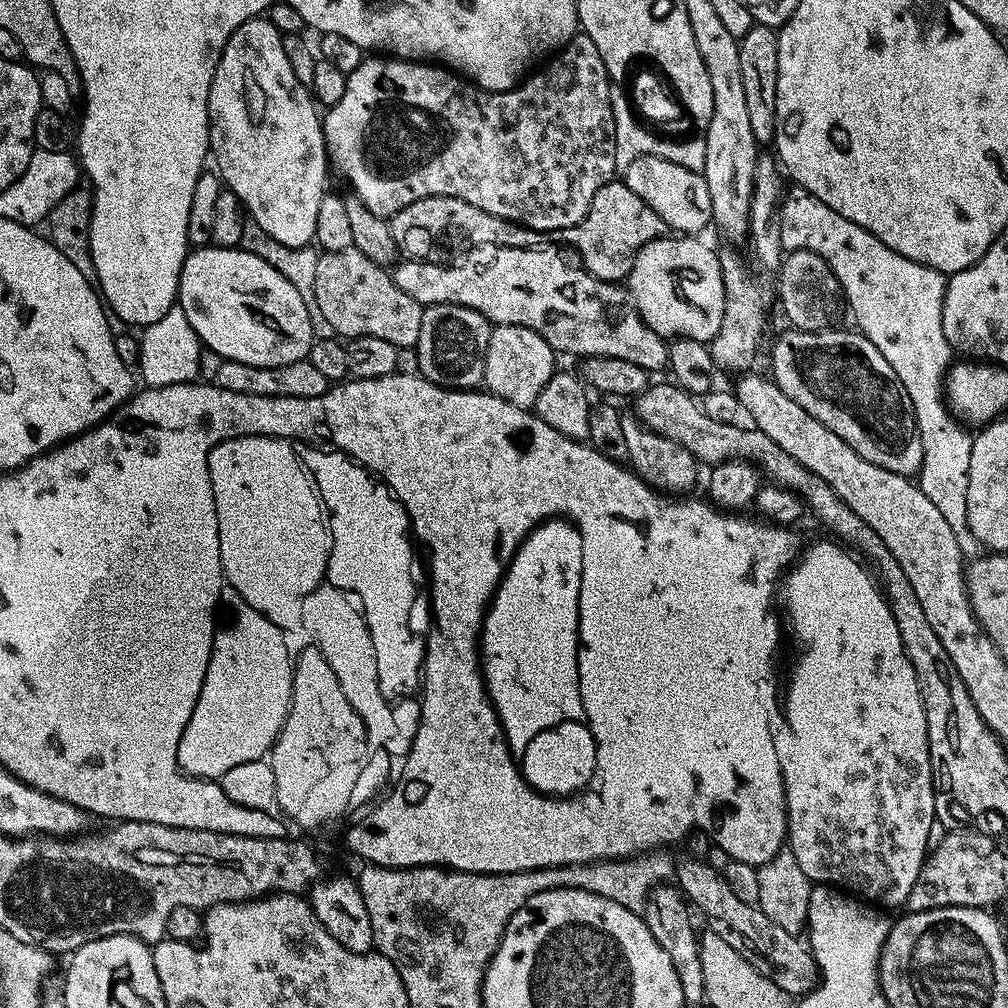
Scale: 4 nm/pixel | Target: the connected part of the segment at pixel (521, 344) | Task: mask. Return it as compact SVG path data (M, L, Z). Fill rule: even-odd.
M518 326L493 327L490 346L487 348L485 389L511 405L531 409L549 384L550 378L555 376L558 368L556 359L555 349L534 330Z

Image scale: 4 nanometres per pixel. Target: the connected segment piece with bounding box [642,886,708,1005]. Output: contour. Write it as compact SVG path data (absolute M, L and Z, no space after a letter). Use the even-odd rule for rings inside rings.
M661 886L652 889L642 915L644 921L648 923L650 934L654 934L662 950L670 954L670 962L674 962L674 968L678 970L678 978L682 982L682 994L685 1001L689 1005L700 1003L703 1005L708 995L708 970L702 951L702 936L699 931L696 933L696 924L692 921L694 912L684 892L676 886Z

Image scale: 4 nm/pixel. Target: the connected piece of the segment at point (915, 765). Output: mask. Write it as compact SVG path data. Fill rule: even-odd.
M835 543L832 544L820 544L817 548L810 549L805 554L804 561L800 565L797 563L787 573L786 583L782 588L782 604L784 600L785 612L783 615L786 617L787 627L788 624L792 627L792 636L796 639L801 652L800 661L797 662L796 669L788 680L788 697L785 695L782 700L782 716L784 712L785 718L788 719L788 728L792 731L792 761L784 764L784 789L788 795L788 844L794 858L798 858L798 866L802 866L802 870L813 885L839 888L865 901L878 902L879 907L884 910L903 909L922 874L924 862L930 855L930 845L933 843L932 827L937 827L938 824L936 780L932 771L926 710L918 686L916 668L904 649L900 623L894 618L877 581L855 555L849 554Z

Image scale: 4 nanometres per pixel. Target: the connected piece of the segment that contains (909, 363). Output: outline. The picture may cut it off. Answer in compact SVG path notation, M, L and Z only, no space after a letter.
M797 187L792 191L796 192L783 197L778 213L785 253L813 251L826 260L843 288L842 296L847 307L849 304L856 315L855 327L874 342L882 358L894 366L894 374L898 374L916 411L922 438L924 461L918 477L920 489L934 506L938 506L938 510L942 510L942 518L950 522L950 530L954 530L965 557L975 557L982 545L968 525L974 436L958 423L946 403L946 377L954 364L954 345L946 338L941 319L948 280L944 273L913 264L902 254L890 250L890 246L862 230L862 226L854 226L854 222L842 218L842 214L834 214L830 206L818 202L818 198L804 188Z

